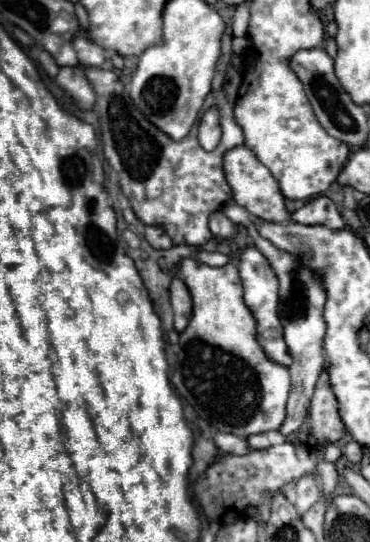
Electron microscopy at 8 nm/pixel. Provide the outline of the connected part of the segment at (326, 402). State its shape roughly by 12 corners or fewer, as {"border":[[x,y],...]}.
{"border":[[325,371],[311,399],[309,421],[319,443],[345,435]]}

